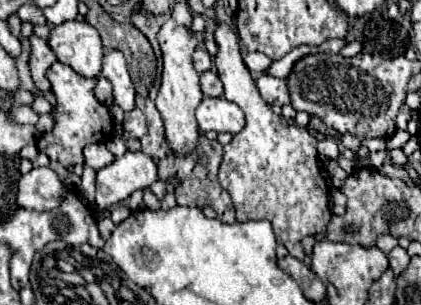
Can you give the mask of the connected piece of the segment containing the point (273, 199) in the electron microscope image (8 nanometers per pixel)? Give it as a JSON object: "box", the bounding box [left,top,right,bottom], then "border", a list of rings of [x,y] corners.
{"box":[213,24,331,260],"border":[[[217,24],[215,42],[219,50],[213,62],[225,86],[225,98],[235,102],[247,118],[245,128],[223,148],[225,156],[219,168],[219,182],[233,200],[237,222],[267,218],[273,224],[277,242],[287,246],[293,258],[303,260],[305,252],[301,240],[323,232],[331,220],[329,186],[321,172],[317,140],[307,132],[307,128],[285,124],[285,120],[277,116],[265,100],[261,100],[255,80],[241,60],[239,38],[229,24]]]}

